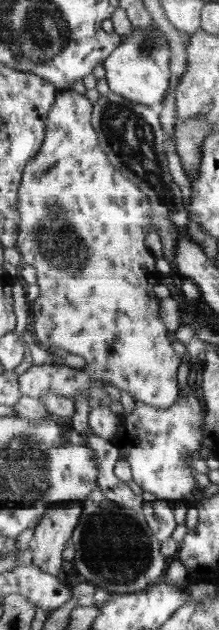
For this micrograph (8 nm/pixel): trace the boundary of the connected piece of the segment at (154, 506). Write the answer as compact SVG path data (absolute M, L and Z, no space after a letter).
M159 499L145 502L142 513L154 531L154 535L160 539L160 544L168 540L176 530L176 516L174 516L172 502Z

